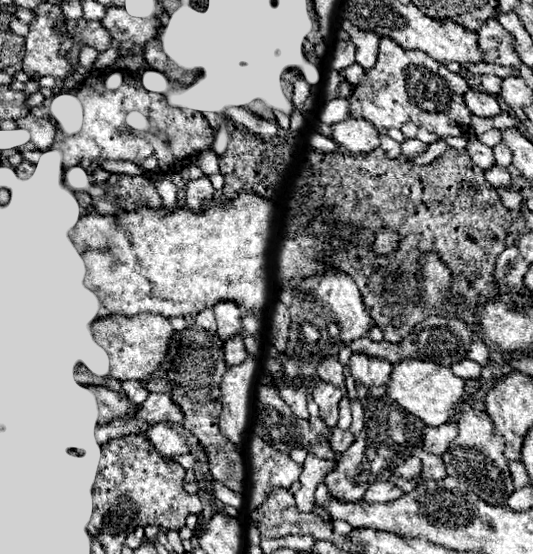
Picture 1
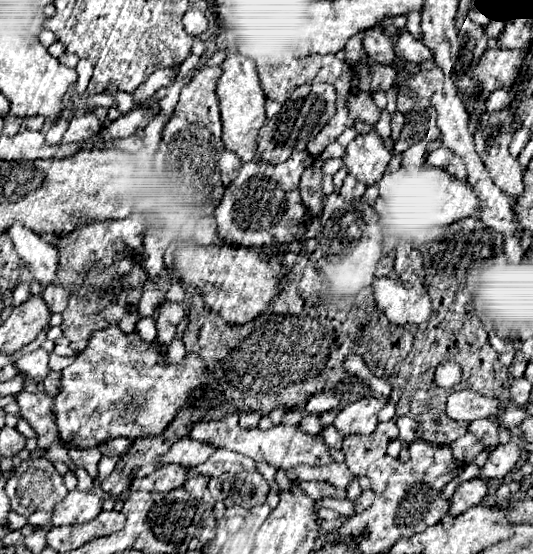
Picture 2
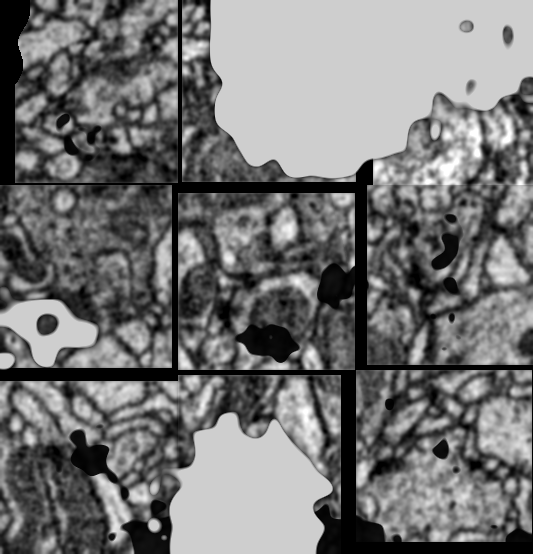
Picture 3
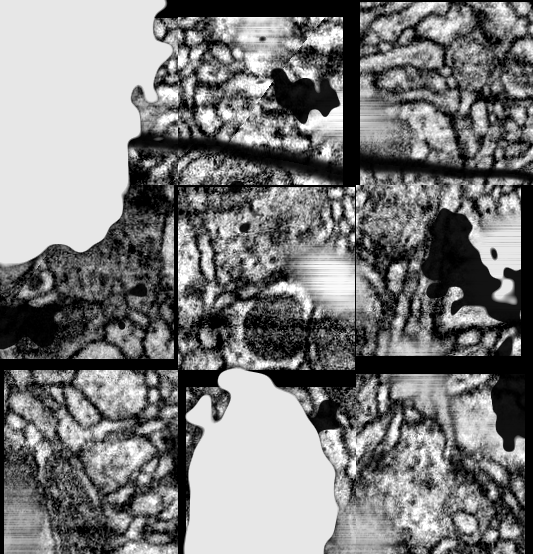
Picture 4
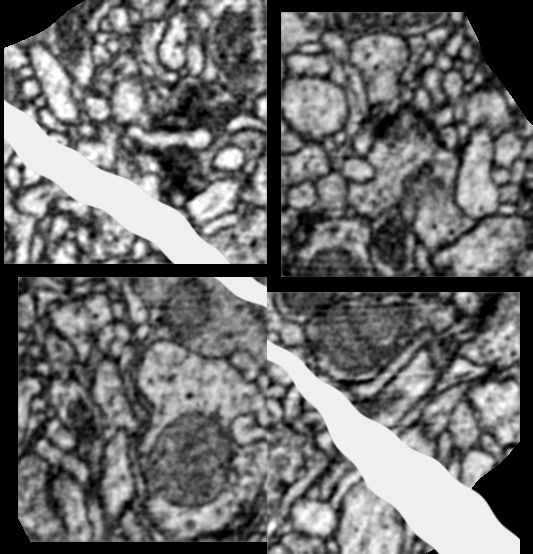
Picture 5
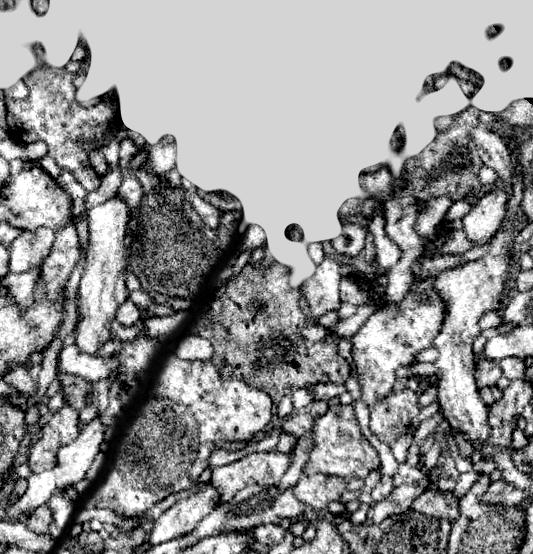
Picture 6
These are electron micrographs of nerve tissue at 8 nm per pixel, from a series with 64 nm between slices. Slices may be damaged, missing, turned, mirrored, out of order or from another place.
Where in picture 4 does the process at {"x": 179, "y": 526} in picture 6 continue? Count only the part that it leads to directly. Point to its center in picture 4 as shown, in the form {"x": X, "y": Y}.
{"x": 364, "y": 87}

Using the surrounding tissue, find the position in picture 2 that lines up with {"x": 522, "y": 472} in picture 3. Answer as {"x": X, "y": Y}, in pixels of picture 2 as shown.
{"x": 35, "y": 45}

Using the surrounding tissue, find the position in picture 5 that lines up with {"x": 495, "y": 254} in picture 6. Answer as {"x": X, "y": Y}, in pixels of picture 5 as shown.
{"x": 140, "y": 65}

